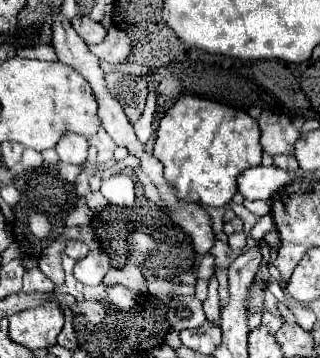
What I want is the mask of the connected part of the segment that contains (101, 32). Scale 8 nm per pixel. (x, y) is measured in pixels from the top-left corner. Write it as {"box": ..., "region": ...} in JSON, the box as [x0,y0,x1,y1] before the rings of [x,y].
{"box":[72,16,106,44],"region":[[[76,16],[72,20],[72,28],[86,44],[100,44],[106,38],[106,28],[88,16]]]}

